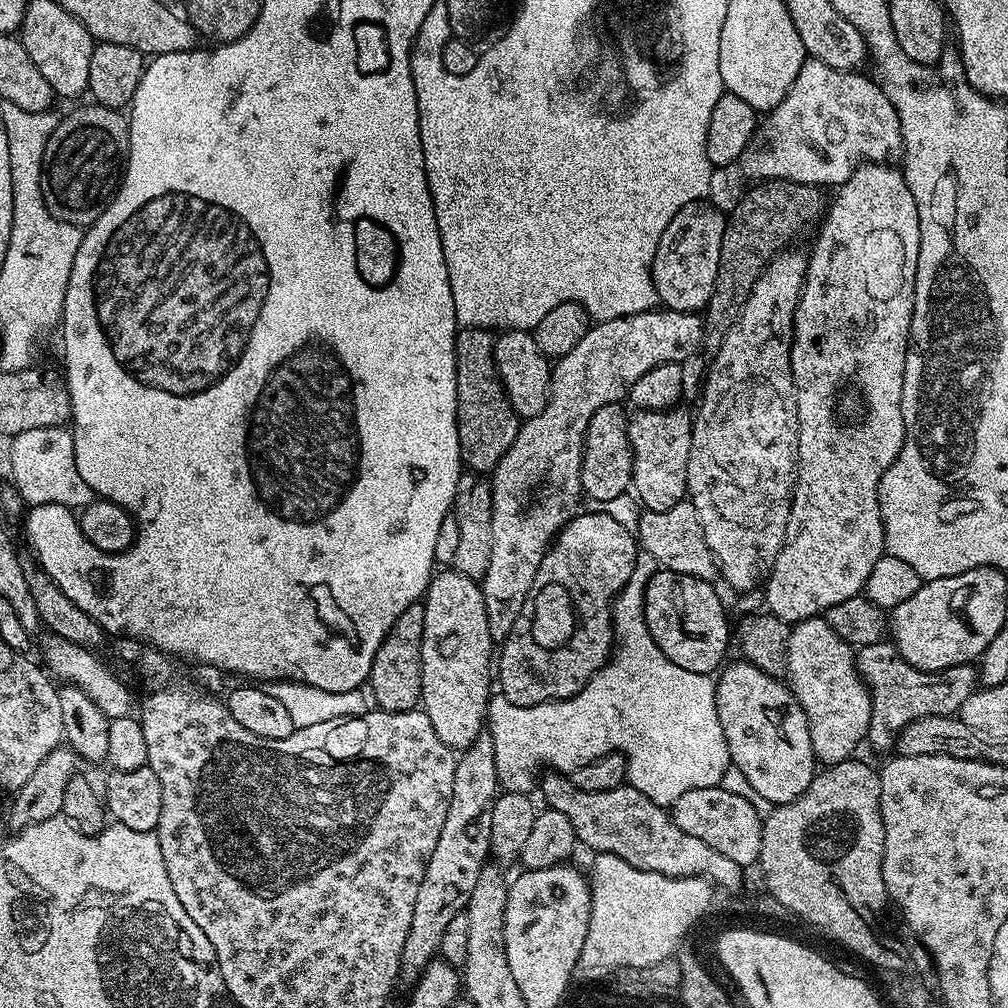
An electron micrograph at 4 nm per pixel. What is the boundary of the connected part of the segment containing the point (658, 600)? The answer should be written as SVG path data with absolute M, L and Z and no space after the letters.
M657 570L644 591L646 626L658 650L662 650L674 666L682 666L682 670L703 676L715 673L725 663L728 636L730 640L728 616L724 613L724 604L716 593L716 586L713 581L694 578L690 574Z

